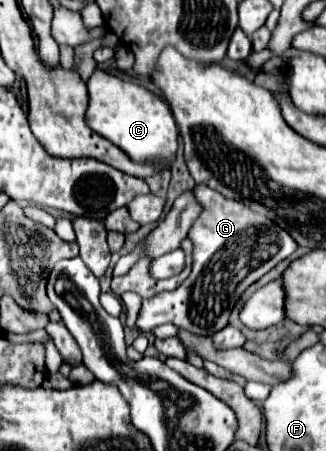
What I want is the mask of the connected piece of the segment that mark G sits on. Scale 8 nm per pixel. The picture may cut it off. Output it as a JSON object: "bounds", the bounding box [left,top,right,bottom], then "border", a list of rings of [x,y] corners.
{"bounds":[136,184,298,336],"border":[[[202,184],[194,188],[194,194],[196,200],[202,202],[202,214],[188,232],[194,246],[192,272],[176,290],[160,292],[142,302],[136,320],[142,332],[172,322],[192,334],[212,336],[228,324],[228,316],[242,292],[298,248],[286,230],[278,228],[270,218],[252,212],[246,204],[230,200]]]}

